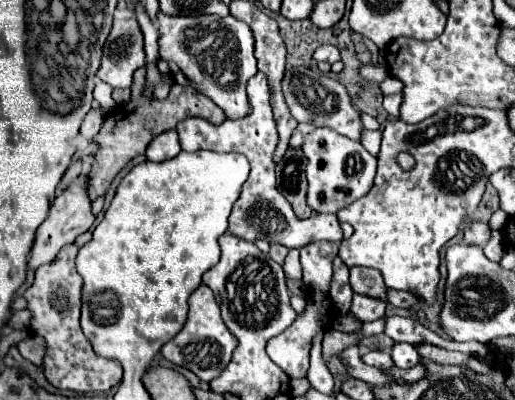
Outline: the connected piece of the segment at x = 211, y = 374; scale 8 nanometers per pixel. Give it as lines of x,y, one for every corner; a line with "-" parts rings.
203,283
189,297
189,317
187,317
185,327
177,333
177,337
173,337
169,343
163,345
161,355
175,365
187,367
201,381
209,383
211,379
215,379
227,367
227,363
231,361
231,353
233,353
235,345
237,345
235,335
227,329
227,325
221,317
221,309
215,301
215,295

